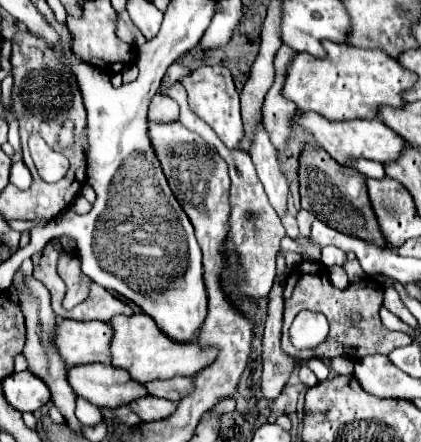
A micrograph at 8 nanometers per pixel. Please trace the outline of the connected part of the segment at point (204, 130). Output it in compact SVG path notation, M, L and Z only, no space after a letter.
M175 83L169 89L169 97L175 99L181 107L181 115L179 121L195 131L197 135L201 135L211 147L217 149L217 153L227 161L229 177L231 180L229 205L231 205L231 215L229 215L229 233L227 233L227 241L231 241L237 247L237 255L239 255L239 267L235 273L235 287L239 291L241 297L253 299L255 303L259 303L261 299L265 299L269 295L269 289L273 285L275 279L275 257L279 251L279 243L285 237L285 229L279 221L279 215L275 213L275 209L271 209L271 203L267 201L265 189L255 173L255 167L251 163L251 157L243 151L231 151L223 145L223 141L215 135L215 131L201 121L187 105L187 93L181 87L181 83Z

